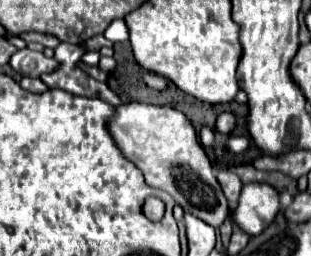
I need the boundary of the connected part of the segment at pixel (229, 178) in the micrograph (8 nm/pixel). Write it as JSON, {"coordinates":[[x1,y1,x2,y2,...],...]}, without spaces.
{"coordinates":[[220,169,218,181,220,181,220,185,222,185,222,191,224,191,224,195,226,195,230,207,234,207,236,201,238,201,238,197,240,197,240,189,242,189,240,177,238,177,236,173,228,171,228,169]]}

